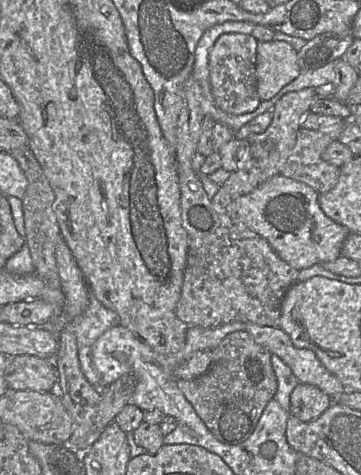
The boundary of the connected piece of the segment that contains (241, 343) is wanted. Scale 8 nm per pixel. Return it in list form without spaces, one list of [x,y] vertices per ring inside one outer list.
[[[246,331],[228,334],[212,350],[212,366],[201,376],[178,380],[178,387],[214,437],[226,445],[238,445],[254,431],[267,403],[277,391],[277,379],[271,365],[271,354]]]

